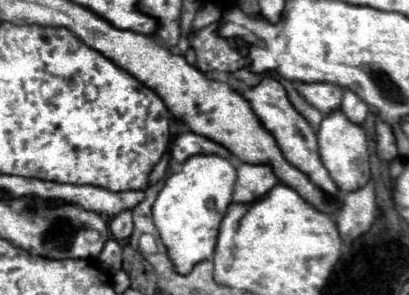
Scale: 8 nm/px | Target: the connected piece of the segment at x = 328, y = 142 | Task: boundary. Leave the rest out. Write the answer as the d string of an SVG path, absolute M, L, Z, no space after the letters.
M338 108L326 114L318 128L318 146L320 146L320 158L330 174L330 178L336 182L342 194L348 194L356 188L362 188L370 180L370 166L368 166L368 142L366 132L360 124L354 124L346 118L346 114Z

